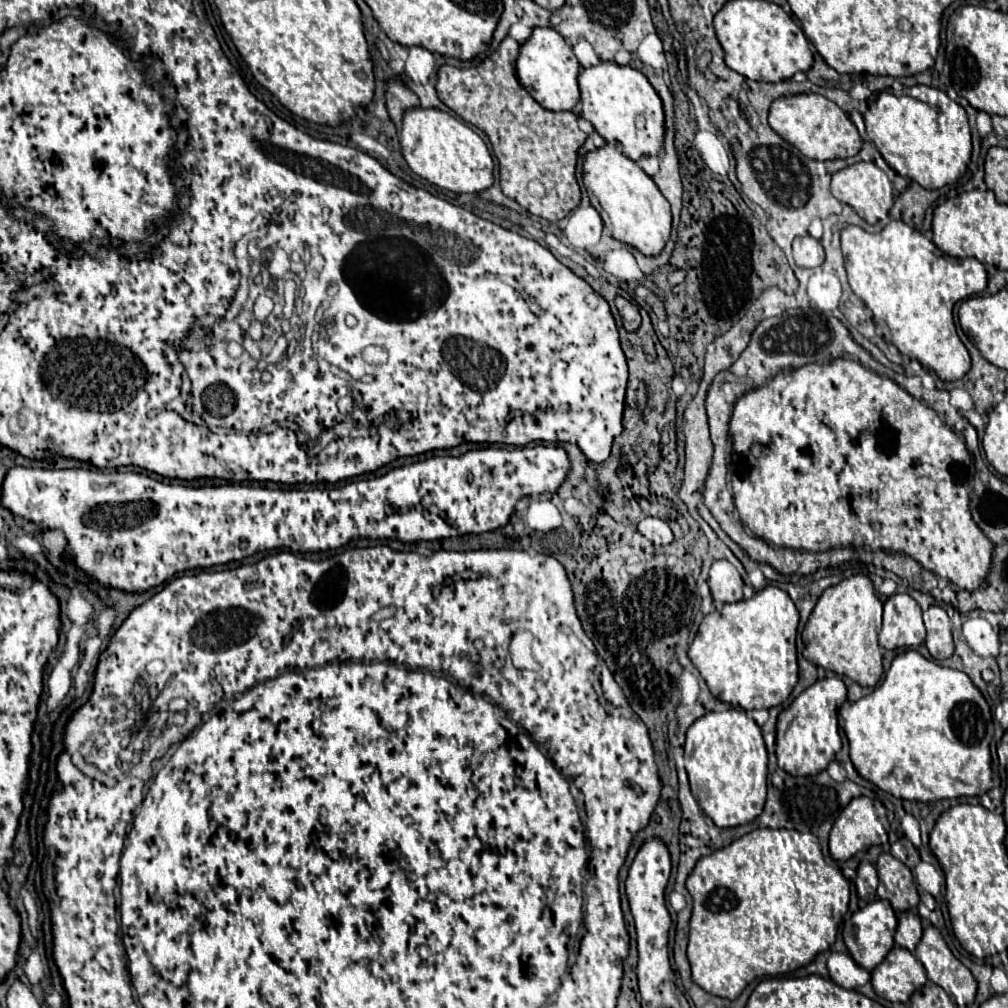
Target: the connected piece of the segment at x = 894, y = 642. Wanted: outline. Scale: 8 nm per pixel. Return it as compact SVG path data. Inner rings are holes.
M907 593L891 595L883 607L883 627L879 633L879 645L895 651L903 647L917 647L925 641L925 625L921 619L921 607Z

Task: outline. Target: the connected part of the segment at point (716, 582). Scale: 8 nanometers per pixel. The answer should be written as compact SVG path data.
M715 561L709 571L709 589L715 601L737 603L743 599L743 579L729 561Z

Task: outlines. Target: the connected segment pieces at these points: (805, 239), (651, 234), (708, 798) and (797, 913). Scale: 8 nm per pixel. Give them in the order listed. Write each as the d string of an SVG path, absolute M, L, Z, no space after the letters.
M811 235L795 237L793 241L793 259L799 267L819 267L825 261L825 251L821 241Z
M613 145L587 153L583 163L583 185L591 205L601 215L605 227L609 227L613 239L637 249L645 257L663 251L663 245L671 235L671 209L653 179L635 161L625 157Z
M743 709L707 713L687 729L685 769L693 797L717 827L739 827L761 815L767 795L767 749L759 725Z
M755 829L747 835L743 835L741 839L733 841L731 845L717 849L715 853L711 853L707 857L701 857L695 865L695 869L691 871L691 875L687 877L687 891L693 897L693 915L691 915L691 931L689 931L689 947L687 947L693 981L699 987L703 987L707 993L725 997L725 999L737 999L741 995L741 991L757 977L765 977L765 975L777 977L783 973L791 973L799 967L809 965L819 953L829 951L829 947L835 943L837 927L839 927L843 915L847 913L847 903L849 903L849 881L843 877L841 869L825 863L819 841L813 833L799 833L795 829Z

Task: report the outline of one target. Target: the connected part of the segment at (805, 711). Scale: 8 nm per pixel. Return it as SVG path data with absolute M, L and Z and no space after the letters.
M827 677L807 687L777 721L777 765L789 775L819 775L841 749L837 713L847 699L847 687L839 677Z

